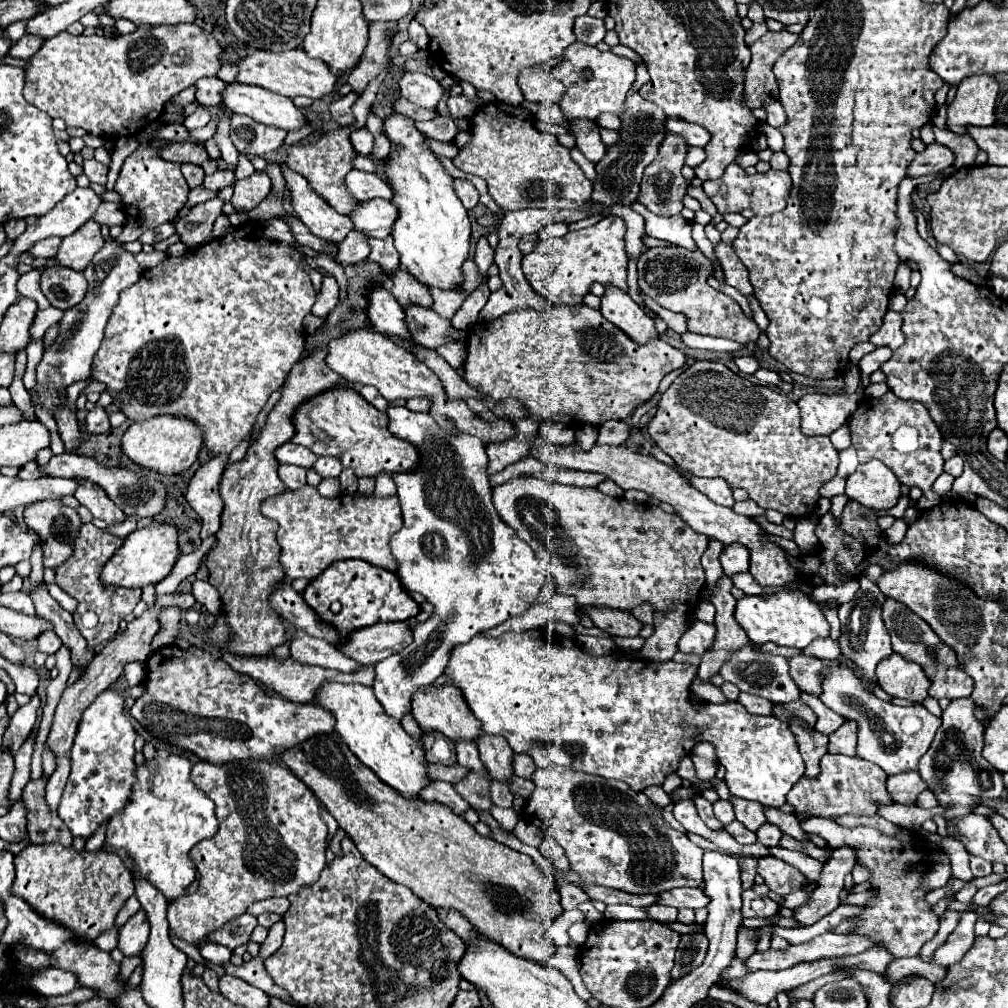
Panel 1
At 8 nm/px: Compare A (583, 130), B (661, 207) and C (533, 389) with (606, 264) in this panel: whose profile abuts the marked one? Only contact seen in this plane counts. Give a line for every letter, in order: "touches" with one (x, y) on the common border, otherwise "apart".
A: apart
B: apart
C: touches (566, 303)

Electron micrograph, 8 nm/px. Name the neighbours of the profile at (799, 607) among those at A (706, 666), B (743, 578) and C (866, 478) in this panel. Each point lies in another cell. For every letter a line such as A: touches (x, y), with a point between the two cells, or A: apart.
A: touches (739, 624)
B: touches (757, 594)
C: apart

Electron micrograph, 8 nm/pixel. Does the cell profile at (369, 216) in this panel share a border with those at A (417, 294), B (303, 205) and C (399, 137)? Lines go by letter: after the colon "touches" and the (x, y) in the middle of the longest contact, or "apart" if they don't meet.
A: apart
B: touches (352, 221)
C: touches (396, 216)

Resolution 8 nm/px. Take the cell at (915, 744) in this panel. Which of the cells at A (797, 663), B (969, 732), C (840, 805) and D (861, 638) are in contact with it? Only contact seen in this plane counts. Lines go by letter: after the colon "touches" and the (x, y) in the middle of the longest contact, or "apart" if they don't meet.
A: touches (820, 678)
B: touches (929, 745)
C: touches (873, 763)
D: touches (863, 684)

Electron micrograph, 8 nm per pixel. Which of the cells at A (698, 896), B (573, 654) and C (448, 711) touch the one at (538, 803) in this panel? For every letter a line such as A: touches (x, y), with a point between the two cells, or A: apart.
A: touches (678, 887)
B: touches (593, 774)
C: apart

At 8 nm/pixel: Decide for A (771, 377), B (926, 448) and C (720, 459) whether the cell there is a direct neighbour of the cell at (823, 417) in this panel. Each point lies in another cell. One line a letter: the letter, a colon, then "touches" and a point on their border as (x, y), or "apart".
A: apart
B: touches (854, 410)
C: touches (800, 425)

